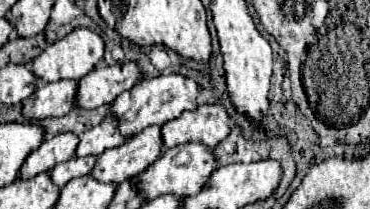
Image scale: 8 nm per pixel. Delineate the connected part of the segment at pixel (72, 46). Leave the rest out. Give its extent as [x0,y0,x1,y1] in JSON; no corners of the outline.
[32,28,104,82]

